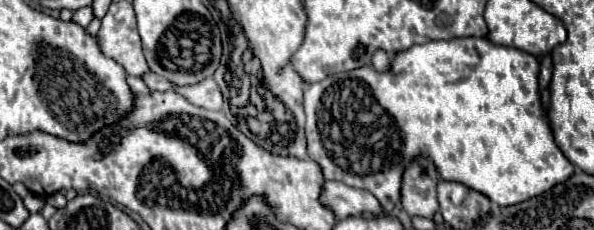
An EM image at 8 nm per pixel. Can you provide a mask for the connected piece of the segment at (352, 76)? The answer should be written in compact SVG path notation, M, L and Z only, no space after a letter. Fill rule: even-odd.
M462 37L462 39L430 41L424 45L414 45L414 47L410 47L410 51L402 51L402 53L394 55L394 63L392 63L392 69L388 73L376 73L372 67L362 67L358 71L346 71L346 73L330 75L318 83L308 85L308 89L304 91L308 157L314 159L322 167L324 177L328 181L340 181L340 183L346 183L350 187L358 187L358 189L366 189L366 191L374 193L374 197L380 201L380 205L386 213L390 213L394 209L394 205L400 201L402 171L408 167L408 163L410 163L410 159L414 159L414 155L424 153L424 151L426 151L428 159L438 167L438 173L442 179L458 181L458 183L486 195L490 201L504 205L504 207L514 205L514 203L522 203L530 197L536 197L536 195L550 191L558 183L564 183L574 173L574 165L568 161L568 157L558 149L558 145L554 141L550 119L548 119L548 113L546 113L542 99L540 99L538 75L540 75L540 63L534 55L520 51L516 47L496 45L490 39Z

